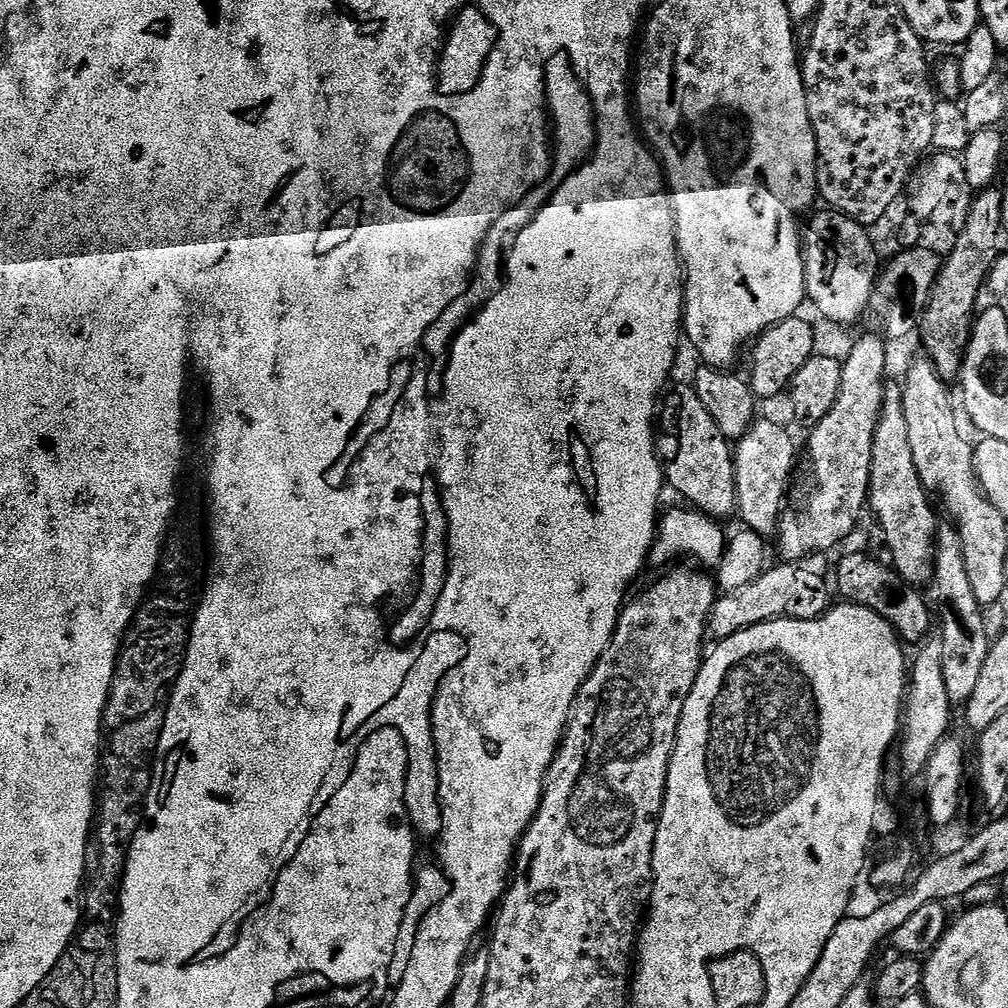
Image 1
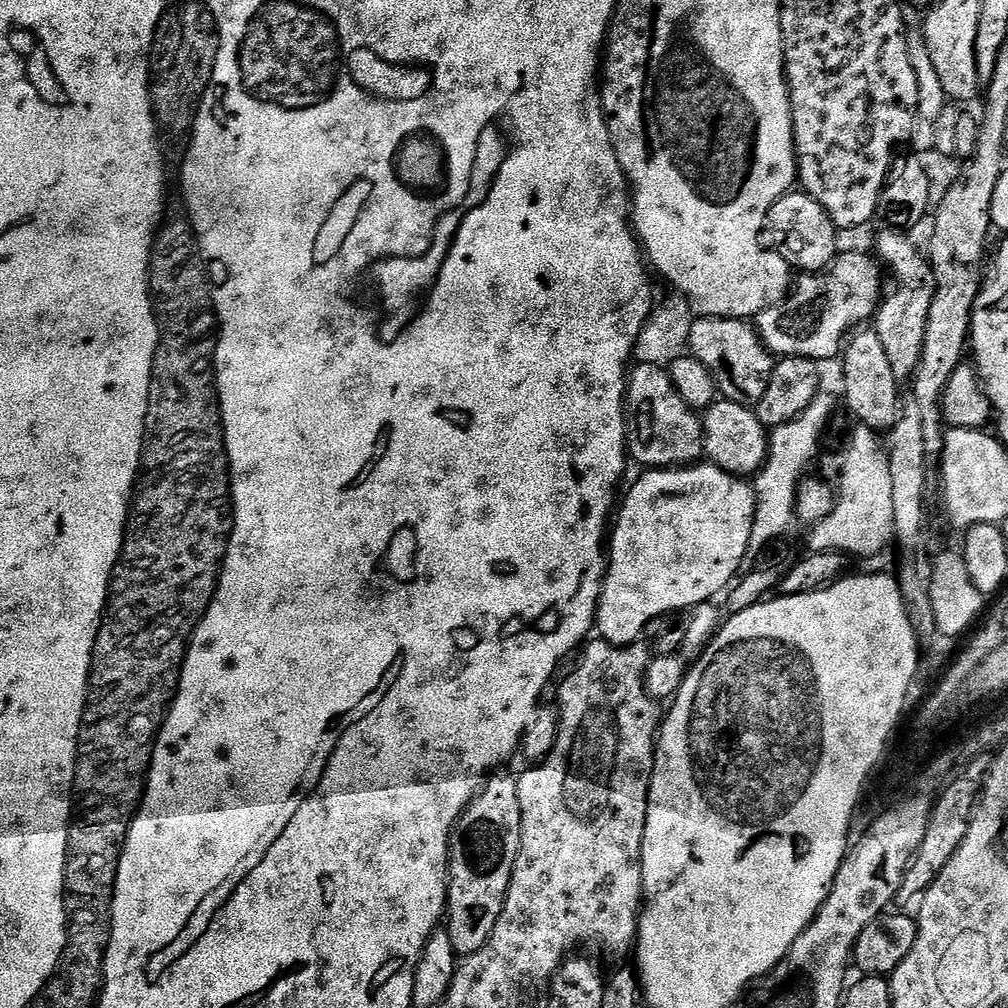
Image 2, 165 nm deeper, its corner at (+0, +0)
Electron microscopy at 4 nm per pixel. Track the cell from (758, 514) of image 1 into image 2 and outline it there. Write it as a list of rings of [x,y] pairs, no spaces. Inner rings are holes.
[[[717,399],[703,413],[704,456],[722,470],[732,476],[741,478],[755,477],[764,467],[764,459],[768,456],[769,429],[758,422],[755,411],[749,405]]]

